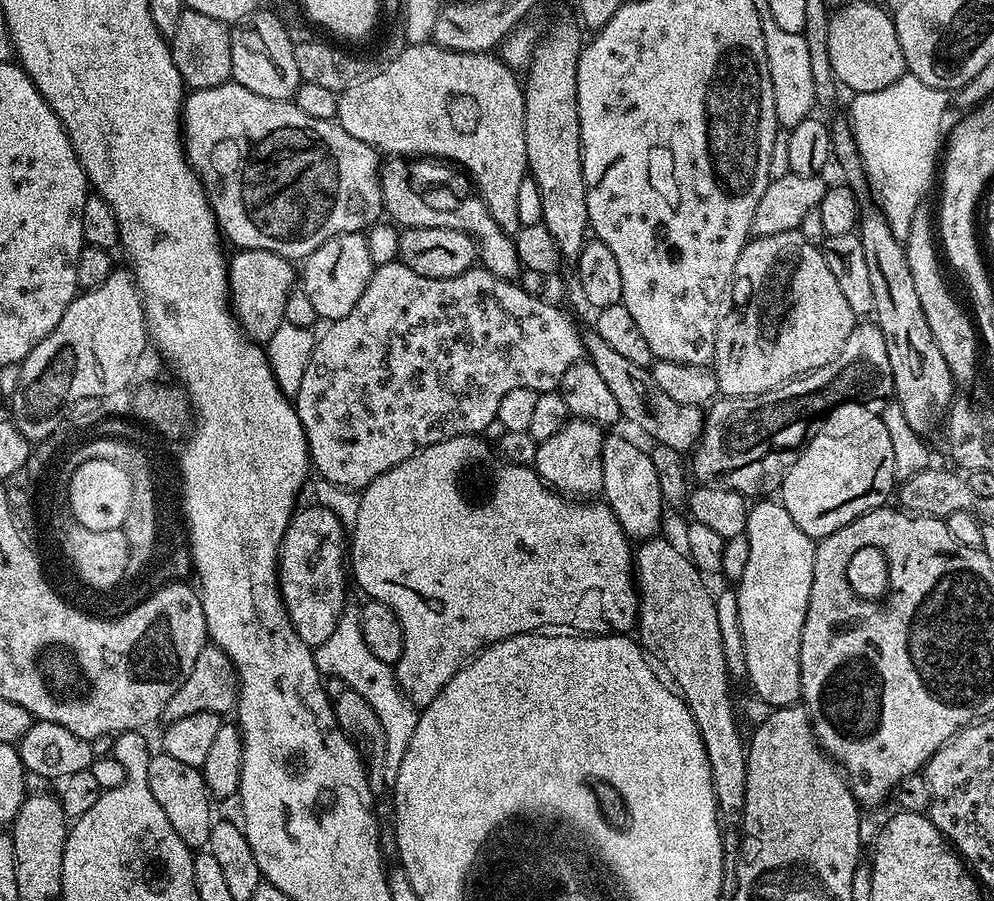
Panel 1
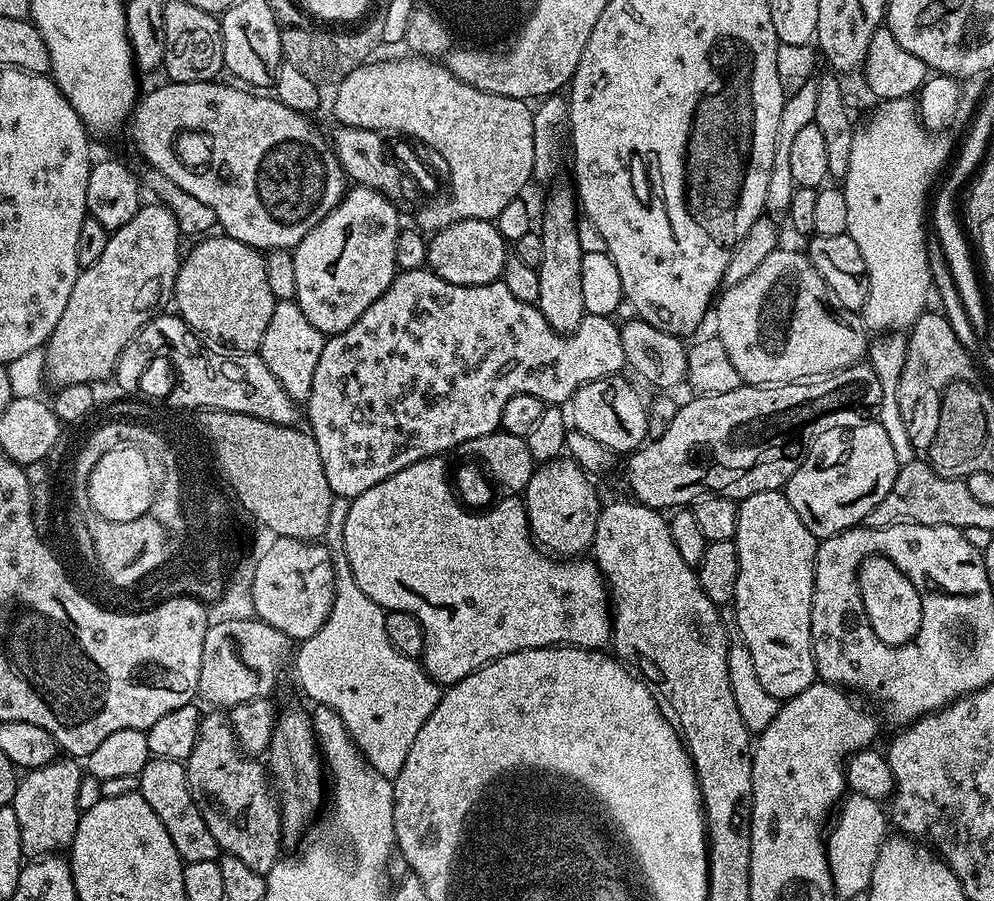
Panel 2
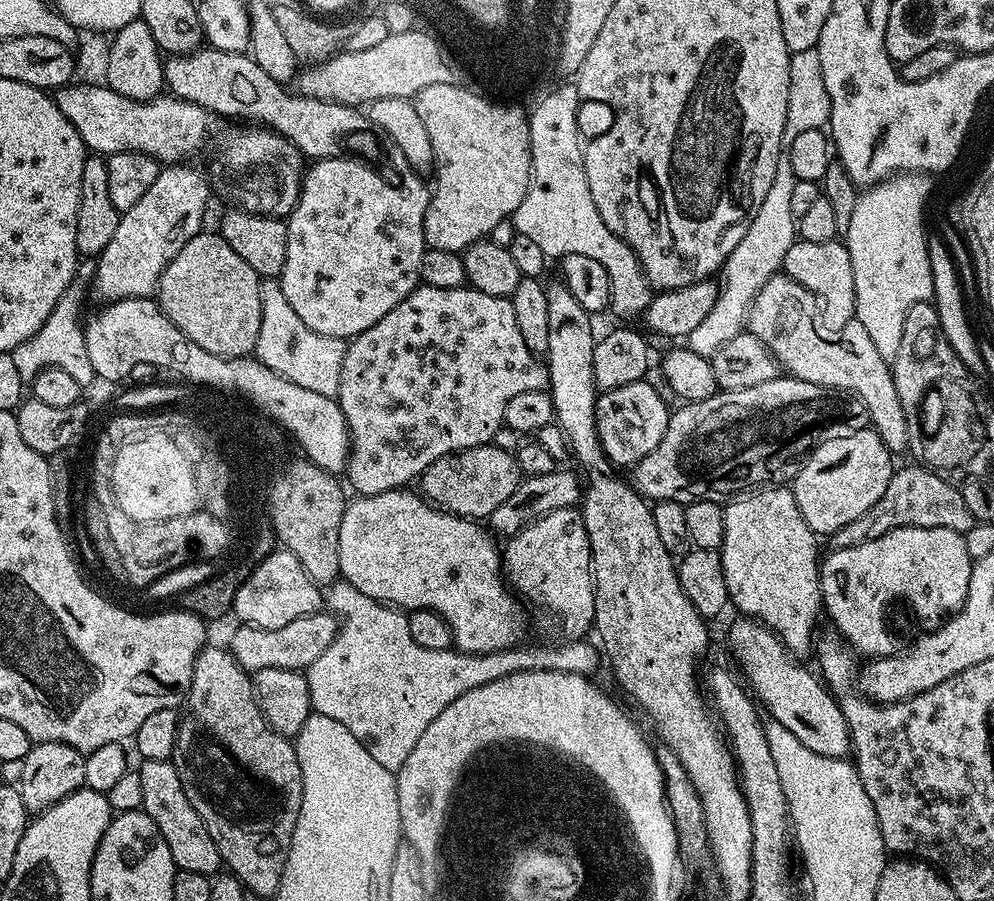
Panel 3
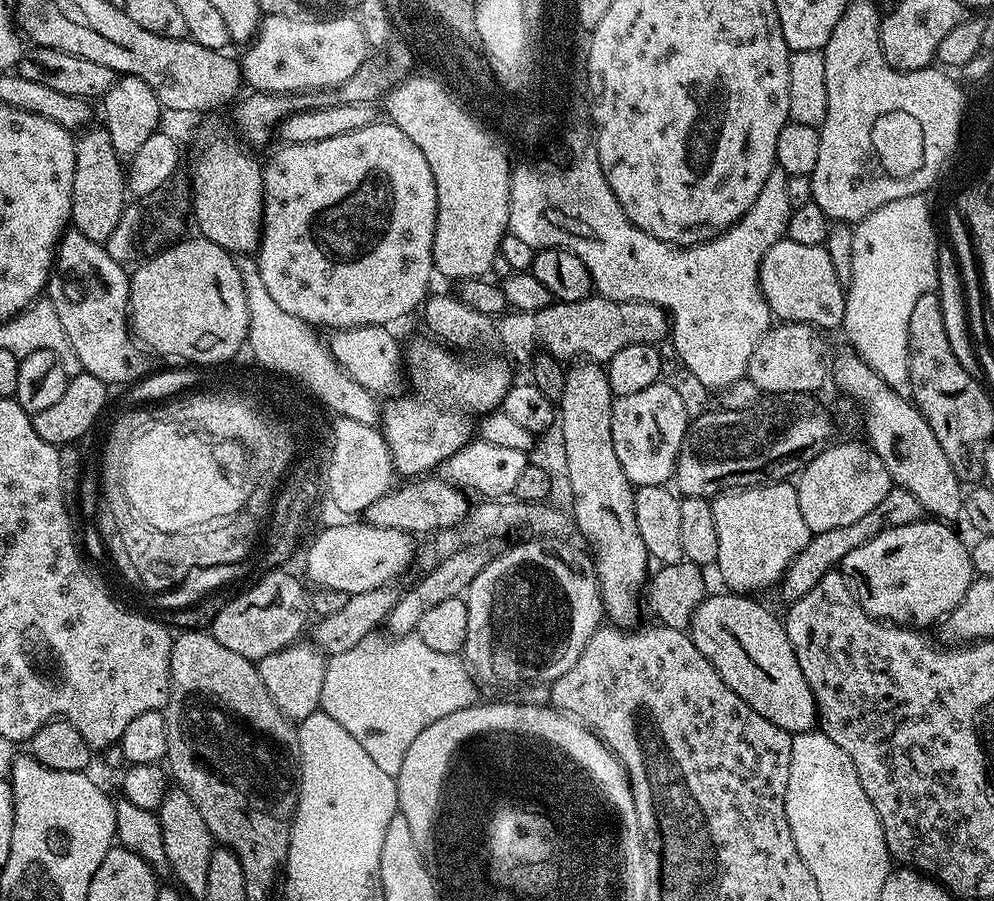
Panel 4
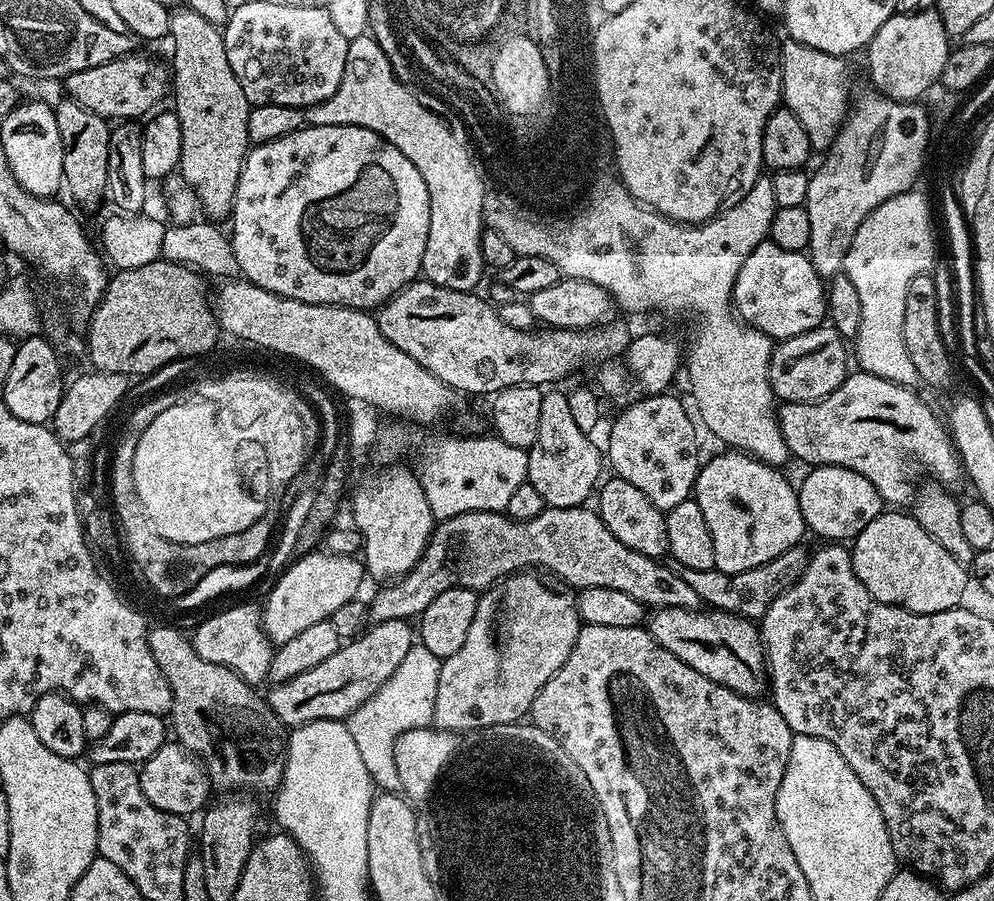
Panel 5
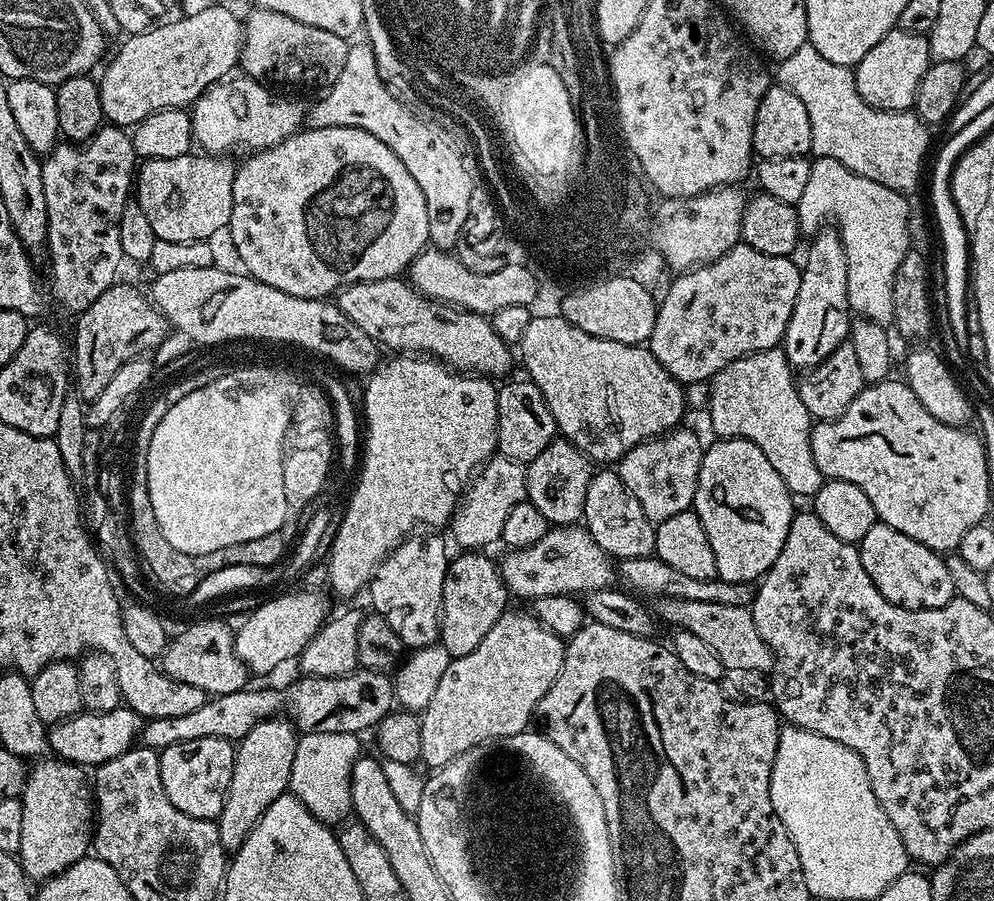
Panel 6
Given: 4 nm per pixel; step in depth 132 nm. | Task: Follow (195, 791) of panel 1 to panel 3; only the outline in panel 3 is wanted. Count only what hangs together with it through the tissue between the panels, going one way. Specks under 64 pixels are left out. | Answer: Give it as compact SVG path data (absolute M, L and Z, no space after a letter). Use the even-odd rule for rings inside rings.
M140 760L138 771L142 782L142 811L154 818L154 826L158 826L162 838L166 838L166 846L170 846L170 858L174 858L177 869L215 877L222 868L220 851L214 846L214 839L210 838L201 815L186 798L172 760Z

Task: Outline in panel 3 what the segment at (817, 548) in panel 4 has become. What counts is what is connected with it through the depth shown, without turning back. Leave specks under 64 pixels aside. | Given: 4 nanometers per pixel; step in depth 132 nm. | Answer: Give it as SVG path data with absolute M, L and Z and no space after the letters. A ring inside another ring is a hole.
M927 466L915 467L897 467L882 498L878 498L878 502L874 502L874 506L870 506L870 510L866 510L862 518L854 518L854 522L846 522L842 530L831 533L831 547L862 546L862 542L882 538L882 534L899 528L945 528L965 533L978 523L974 514L970 514L969 508L966 507L959 487L948 481L951 479Z

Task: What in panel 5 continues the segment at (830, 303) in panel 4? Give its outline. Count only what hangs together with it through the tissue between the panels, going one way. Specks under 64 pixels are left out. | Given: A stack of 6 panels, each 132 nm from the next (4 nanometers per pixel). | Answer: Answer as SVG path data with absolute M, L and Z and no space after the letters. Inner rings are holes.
M771 242L759 244L742 262L732 303L745 324L765 332L776 342L821 327L828 316L826 280L814 270L811 258L804 252L782 250L782 246Z

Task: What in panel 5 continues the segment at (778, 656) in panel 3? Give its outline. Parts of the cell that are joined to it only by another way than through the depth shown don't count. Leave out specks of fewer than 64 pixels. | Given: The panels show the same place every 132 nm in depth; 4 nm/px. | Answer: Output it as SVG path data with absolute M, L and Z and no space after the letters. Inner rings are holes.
M658 608L652 615L646 620L649 634L698 674L725 684L740 696L760 698L769 691L770 669L765 663L764 641L753 621L734 613L694 608Z

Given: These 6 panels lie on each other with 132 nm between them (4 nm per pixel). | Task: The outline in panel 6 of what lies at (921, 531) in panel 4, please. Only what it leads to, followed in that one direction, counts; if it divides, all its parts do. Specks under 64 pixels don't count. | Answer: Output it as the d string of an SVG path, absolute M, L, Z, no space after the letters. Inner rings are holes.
M876 523L859 542L860 557L870 582L894 606L903 608L941 608L956 596L954 582L950 582L950 570L945 557L939 552L922 546L914 538L906 538L898 530Z

